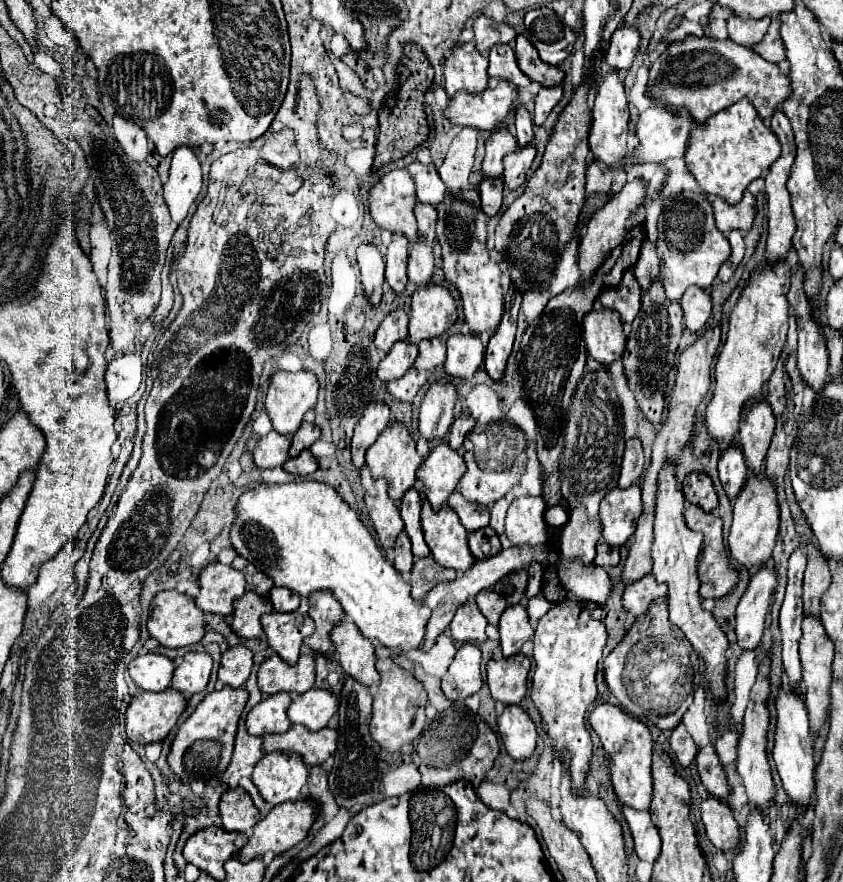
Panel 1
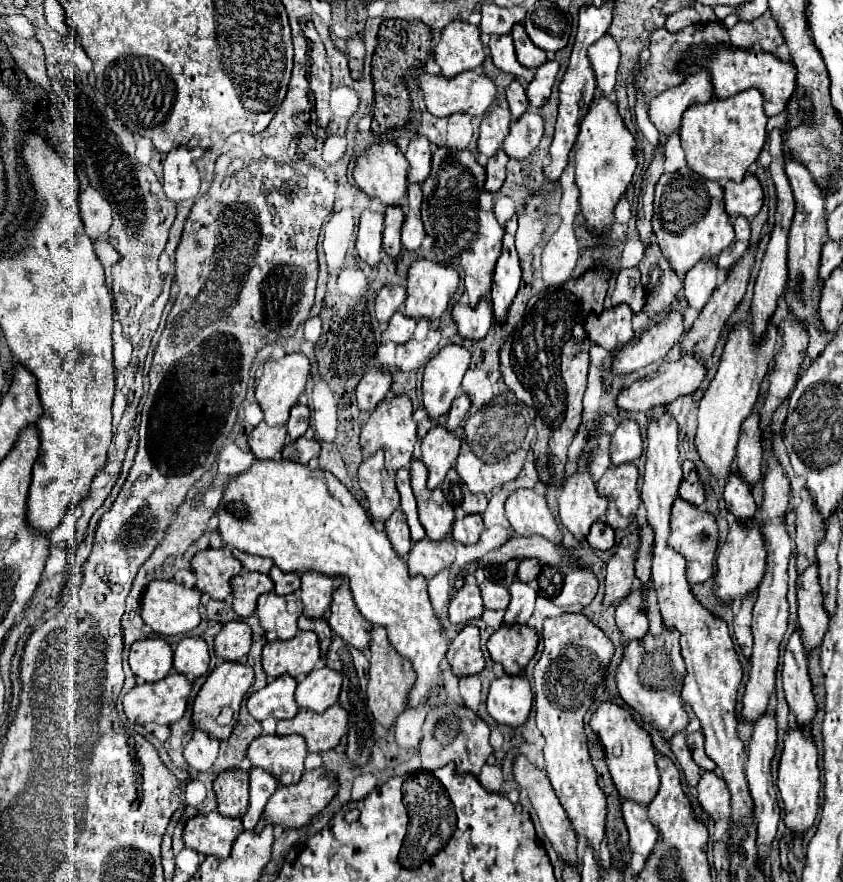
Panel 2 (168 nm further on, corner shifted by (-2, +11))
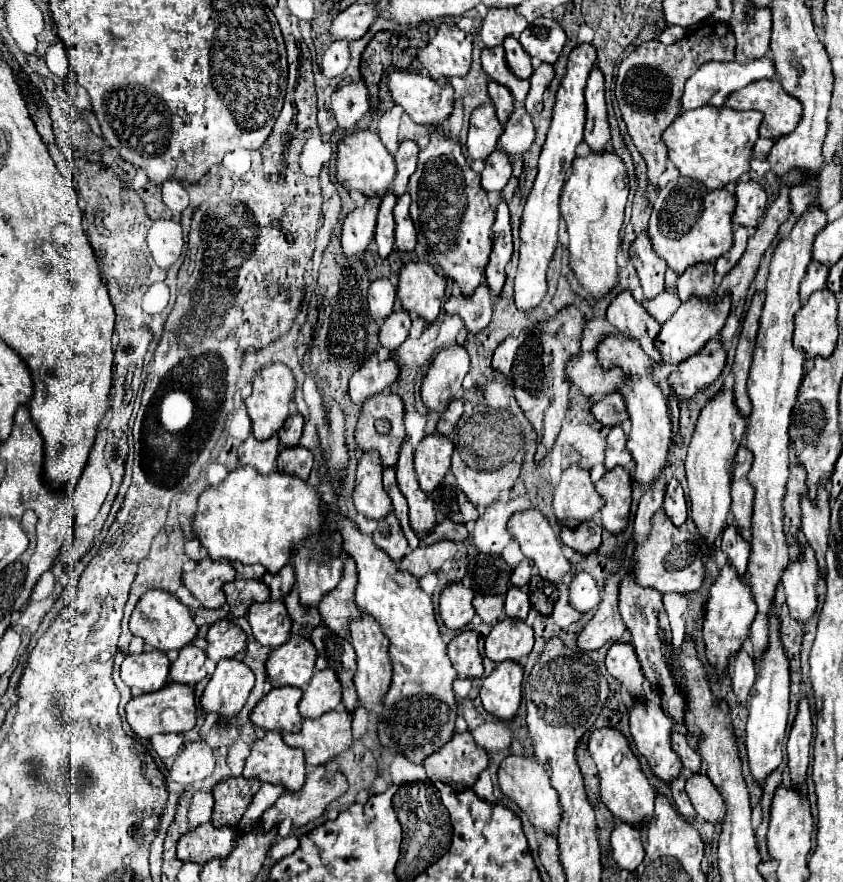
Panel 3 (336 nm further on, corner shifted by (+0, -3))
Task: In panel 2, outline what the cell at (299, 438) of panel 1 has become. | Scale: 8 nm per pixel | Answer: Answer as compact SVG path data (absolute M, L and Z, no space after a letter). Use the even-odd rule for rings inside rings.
M296 404L296 406L292 408L290 420L288 420L288 424L286 424L290 442L296 442L300 436L304 436L304 432L308 430L308 426L310 426L310 410L308 410L308 406Z

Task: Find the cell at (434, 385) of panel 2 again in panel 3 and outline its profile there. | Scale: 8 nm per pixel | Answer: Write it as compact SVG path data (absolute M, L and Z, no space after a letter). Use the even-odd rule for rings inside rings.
M458 344L438 352L422 382L422 402L426 404L428 410L434 412L446 410L450 400L460 394L468 366L470 356Z

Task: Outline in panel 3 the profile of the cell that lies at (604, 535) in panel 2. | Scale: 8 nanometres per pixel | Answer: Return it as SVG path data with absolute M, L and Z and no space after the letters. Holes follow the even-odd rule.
M594 520L582 522L582 526L576 526L574 530L566 528L566 526L560 528L562 544L574 548L580 554L592 554L594 550L598 550L600 542L602 542L600 534L602 534L602 528Z

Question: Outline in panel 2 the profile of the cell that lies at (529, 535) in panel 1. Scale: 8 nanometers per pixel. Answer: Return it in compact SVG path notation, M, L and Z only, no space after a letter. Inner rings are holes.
M516 490L506 500L506 518L512 530L520 536L540 534L550 542L560 542L562 532L548 510L546 498L540 490Z

